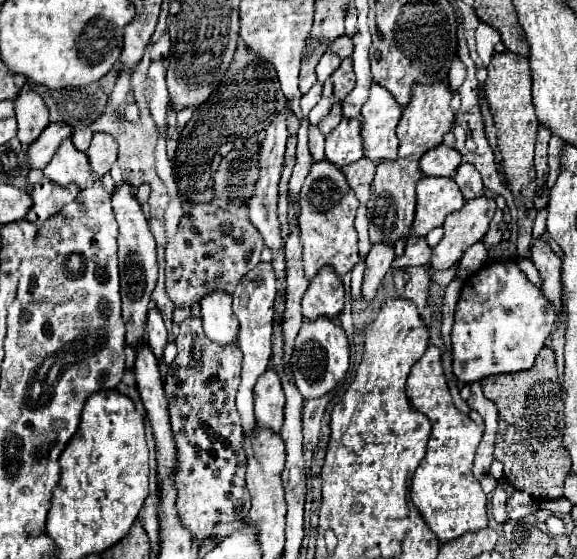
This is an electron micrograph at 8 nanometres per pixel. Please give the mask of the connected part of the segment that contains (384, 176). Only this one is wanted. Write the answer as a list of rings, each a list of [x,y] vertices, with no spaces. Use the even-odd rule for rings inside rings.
[[[447,81],[435,83],[415,83],[411,87],[411,101],[403,107],[403,115],[397,125],[399,137],[399,155],[395,161],[381,161],[375,171],[375,179],[371,183],[371,199],[367,203],[369,217],[369,239],[371,243],[395,243],[411,231],[413,215],[415,215],[415,185],[423,177],[419,169],[419,157],[443,143],[443,135],[453,125],[453,111],[449,107],[453,99],[453,91]]]

